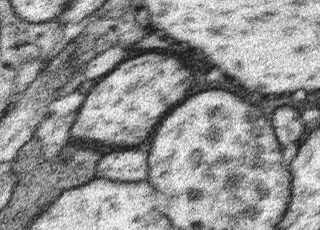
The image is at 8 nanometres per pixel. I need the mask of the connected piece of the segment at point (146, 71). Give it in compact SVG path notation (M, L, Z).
M149 52L125 60L91 88L87 100L77 110L70 140L95 140L105 146L137 146L145 142L165 114L185 98L193 82L191 72L173 56Z

